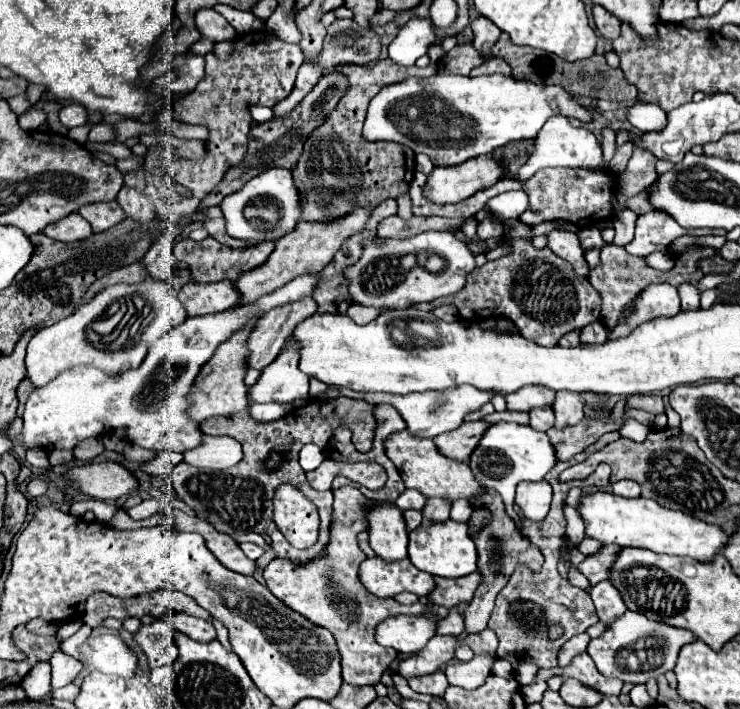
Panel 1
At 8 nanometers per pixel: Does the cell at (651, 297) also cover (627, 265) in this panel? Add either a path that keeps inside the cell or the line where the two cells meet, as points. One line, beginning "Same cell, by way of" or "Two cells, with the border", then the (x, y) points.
Two cells, with the border (634, 302), (634, 300), (637, 300), (638, 296), (642, 293), (642, 290), (645, 290), (652, 284), (668, 283), (672, 284), (672, 286), (677, 287)

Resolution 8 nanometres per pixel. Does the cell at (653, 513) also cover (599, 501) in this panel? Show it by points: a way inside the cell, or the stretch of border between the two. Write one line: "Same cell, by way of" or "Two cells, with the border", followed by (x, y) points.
Same cell, by way of (626, 510)

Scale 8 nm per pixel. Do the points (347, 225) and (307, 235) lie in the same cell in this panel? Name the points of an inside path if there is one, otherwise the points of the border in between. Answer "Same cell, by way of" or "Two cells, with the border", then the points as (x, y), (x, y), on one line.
Same cell, by way of (326, 234)

